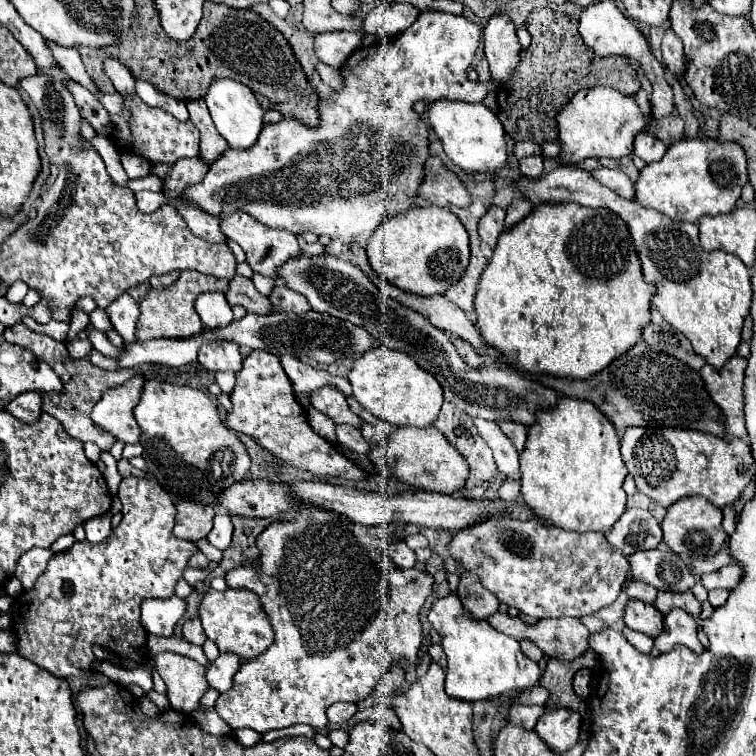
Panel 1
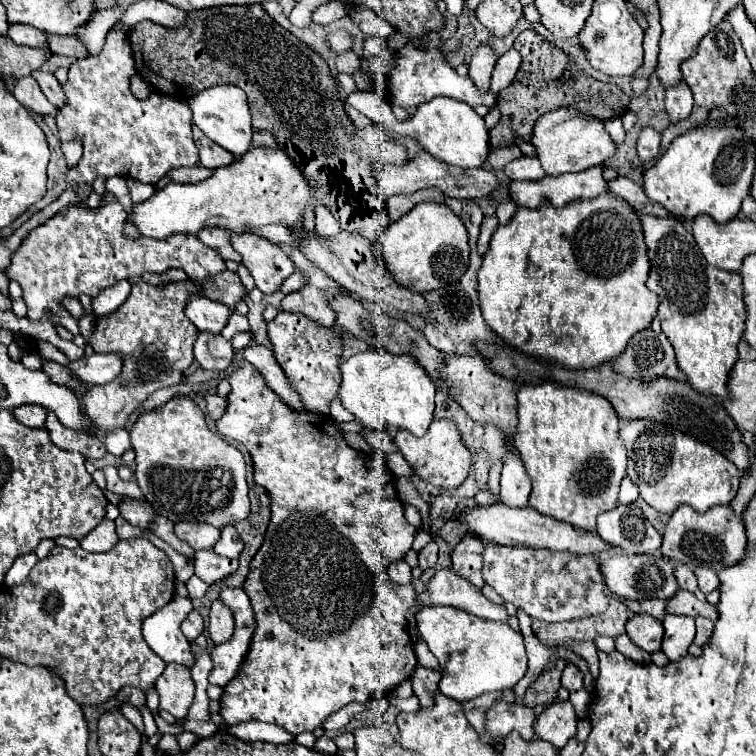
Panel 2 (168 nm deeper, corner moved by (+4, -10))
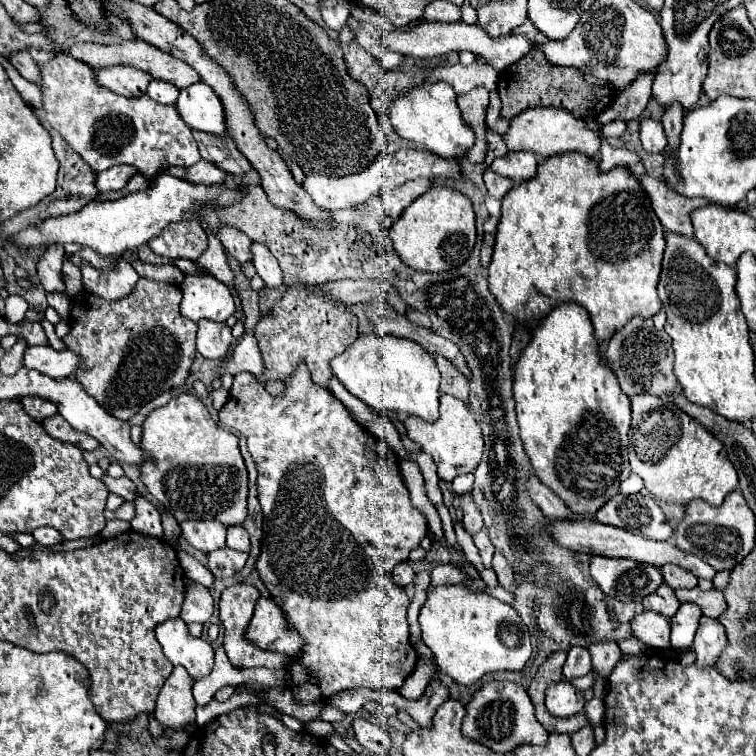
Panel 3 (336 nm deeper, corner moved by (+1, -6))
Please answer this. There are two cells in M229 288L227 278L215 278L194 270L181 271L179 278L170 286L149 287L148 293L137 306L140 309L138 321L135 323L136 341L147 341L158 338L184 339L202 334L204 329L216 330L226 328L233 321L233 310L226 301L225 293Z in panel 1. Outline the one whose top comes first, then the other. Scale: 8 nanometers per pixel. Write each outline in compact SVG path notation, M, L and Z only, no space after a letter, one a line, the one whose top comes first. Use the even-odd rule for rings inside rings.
M194 270L181 271L179 278L170 286L149 287L148 293L137 306L140 309L135 323L136 341L147 341L158 338L184 339L202 334L204 326L195 310L195 300L204 292L223 292L229 288L227 278L215 278Z
M204 292L195 300L195 310L204 329L226 328L233 321L233 310L223 292Z

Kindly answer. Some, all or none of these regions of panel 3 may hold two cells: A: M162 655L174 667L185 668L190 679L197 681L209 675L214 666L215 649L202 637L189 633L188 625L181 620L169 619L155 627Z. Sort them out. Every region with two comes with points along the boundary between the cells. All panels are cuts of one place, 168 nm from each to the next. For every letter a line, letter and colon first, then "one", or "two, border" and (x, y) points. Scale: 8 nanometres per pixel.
A: one

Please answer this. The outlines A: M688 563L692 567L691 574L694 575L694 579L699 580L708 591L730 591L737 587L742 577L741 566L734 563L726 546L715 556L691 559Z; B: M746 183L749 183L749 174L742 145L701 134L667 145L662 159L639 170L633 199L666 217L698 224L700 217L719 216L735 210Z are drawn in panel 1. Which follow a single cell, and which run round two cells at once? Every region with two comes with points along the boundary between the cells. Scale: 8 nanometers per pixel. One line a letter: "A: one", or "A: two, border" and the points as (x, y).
A: two, border (733, 563), (730, 562), (706, 573), (700, 580)
B: one

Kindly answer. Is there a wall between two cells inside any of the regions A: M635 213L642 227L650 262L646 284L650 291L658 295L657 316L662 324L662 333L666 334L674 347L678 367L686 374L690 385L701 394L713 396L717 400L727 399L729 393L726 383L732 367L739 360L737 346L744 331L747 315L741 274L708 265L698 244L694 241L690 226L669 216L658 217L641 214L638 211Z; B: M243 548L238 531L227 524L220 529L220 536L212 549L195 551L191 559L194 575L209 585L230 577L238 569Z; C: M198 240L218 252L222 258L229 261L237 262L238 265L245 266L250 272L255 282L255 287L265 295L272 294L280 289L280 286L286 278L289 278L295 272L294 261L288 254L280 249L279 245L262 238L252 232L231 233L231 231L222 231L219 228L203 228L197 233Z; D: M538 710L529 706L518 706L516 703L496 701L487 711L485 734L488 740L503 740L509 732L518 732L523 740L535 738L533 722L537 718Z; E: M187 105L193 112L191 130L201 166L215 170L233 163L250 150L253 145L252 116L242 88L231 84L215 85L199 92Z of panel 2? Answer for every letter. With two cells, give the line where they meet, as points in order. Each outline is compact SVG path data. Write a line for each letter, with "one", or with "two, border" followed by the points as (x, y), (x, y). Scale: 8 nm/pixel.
A: one
B: two, border (211, 549), (218, 555), (238, 559)
C: two, border (232, 234), (229, 237), (229, 244), (240, 257), (241, 264)
D: one
E: two, border (193, 122), (209, 139), (223, 147), (235, 158)

